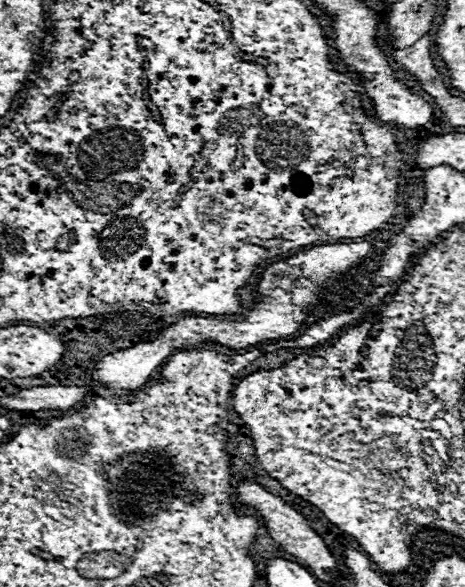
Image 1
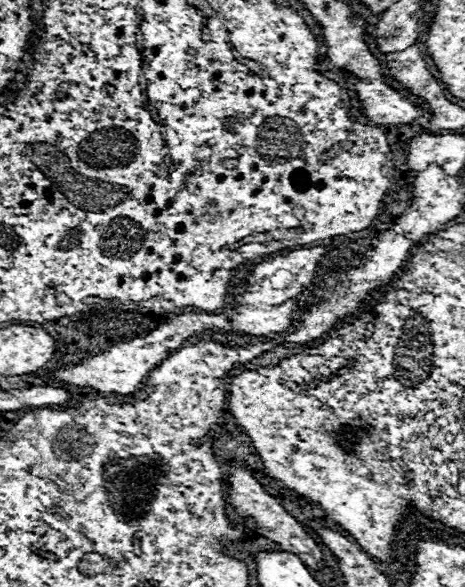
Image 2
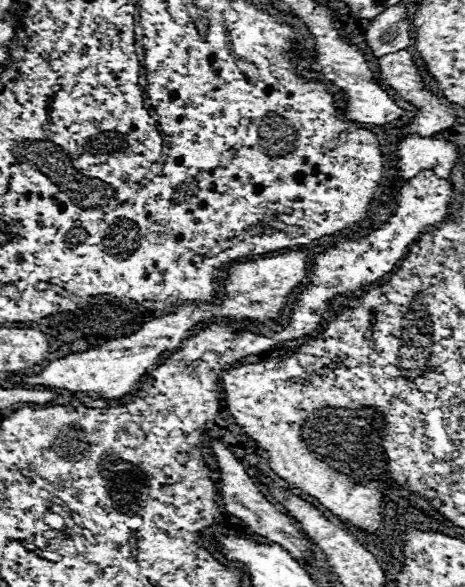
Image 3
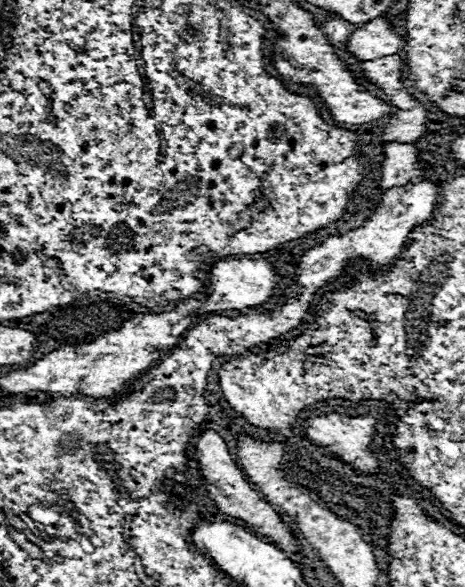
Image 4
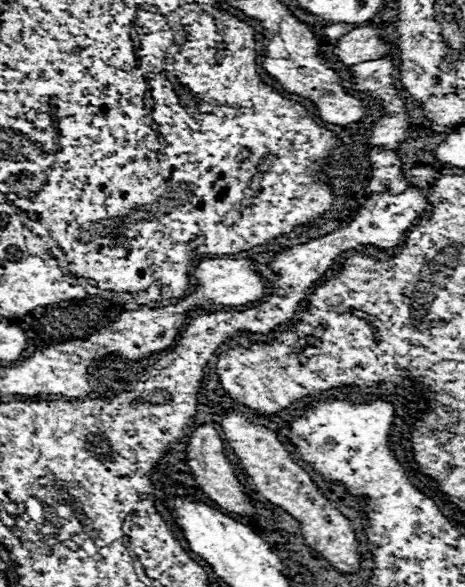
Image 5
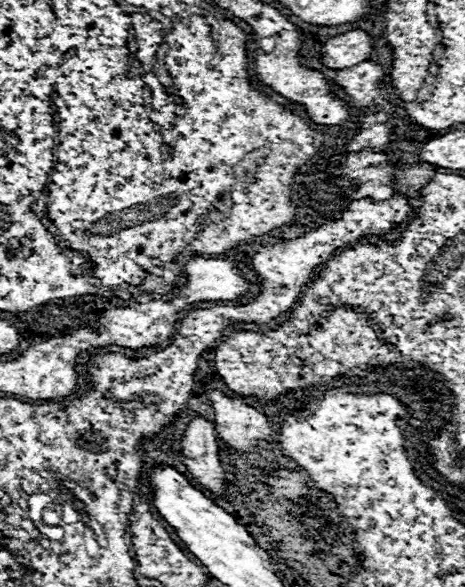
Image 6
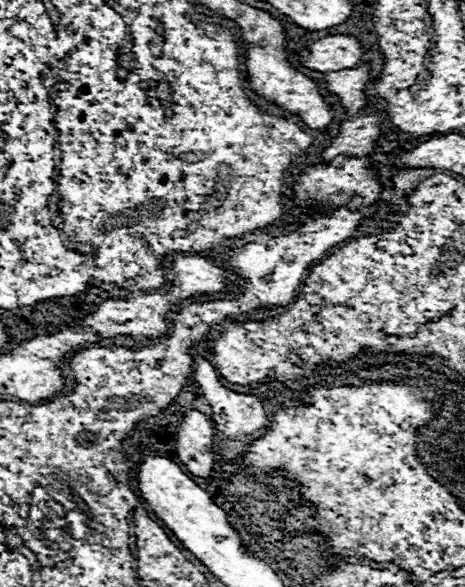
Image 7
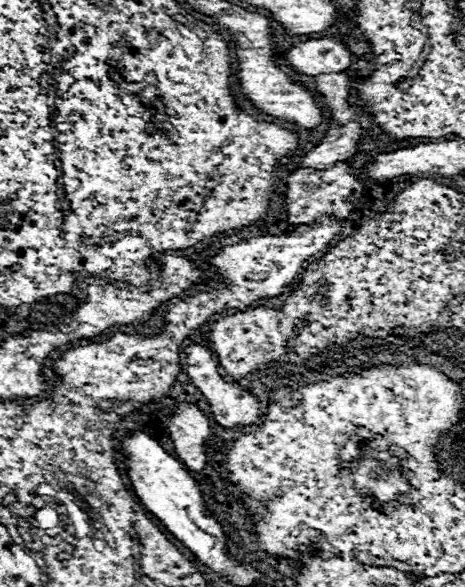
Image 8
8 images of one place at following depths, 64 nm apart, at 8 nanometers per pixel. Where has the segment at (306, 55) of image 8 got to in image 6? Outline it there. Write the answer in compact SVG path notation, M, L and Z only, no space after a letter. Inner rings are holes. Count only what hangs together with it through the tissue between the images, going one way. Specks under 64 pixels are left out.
M352 30L322 44L322 62L332 70L342 70L364 62L372 54L372 38L366 30Z

